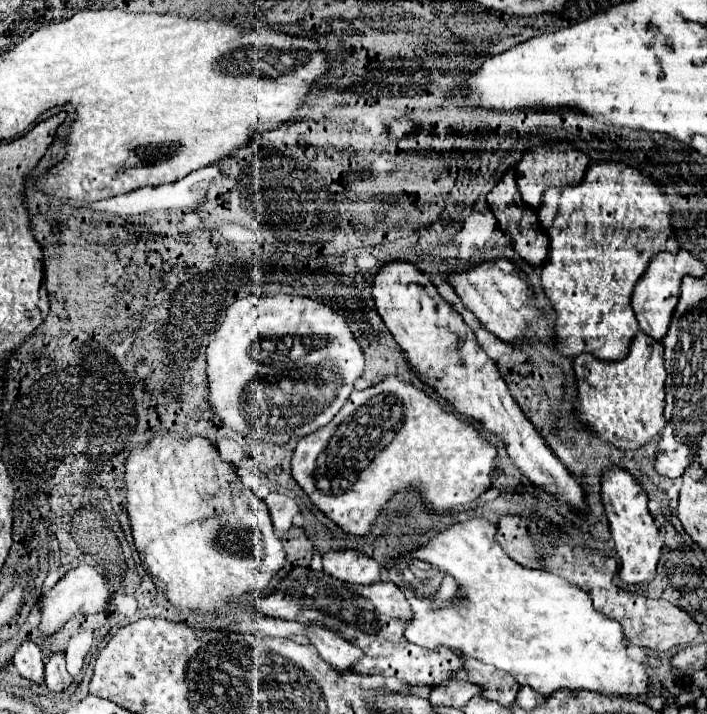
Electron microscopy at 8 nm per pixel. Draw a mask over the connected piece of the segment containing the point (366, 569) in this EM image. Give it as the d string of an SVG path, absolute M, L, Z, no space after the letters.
M328 549L322 553L324 573L348 581L348 583L374 583L380 579L380 565L362 551L356 549Z

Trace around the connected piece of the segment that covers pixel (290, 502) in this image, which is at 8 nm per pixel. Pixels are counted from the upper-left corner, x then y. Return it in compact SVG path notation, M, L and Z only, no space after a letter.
M270 493L266 497L266 505L268 505L268 511L270 511L276 533L286 531L292 525L294 515L300 511L298 503L294 499L290 499L286 495L280 495L280 493Z

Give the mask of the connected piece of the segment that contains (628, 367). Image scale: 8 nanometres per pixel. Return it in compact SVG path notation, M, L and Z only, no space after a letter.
M636 333L630 351L622 361L602 361L592 353L578 355L574 359L574 371L578 377L578 401L576 415L596 429L598 437L618 449L638 449L654 435L662 433L664 419L664 357L662 343L650 341L644 333Z

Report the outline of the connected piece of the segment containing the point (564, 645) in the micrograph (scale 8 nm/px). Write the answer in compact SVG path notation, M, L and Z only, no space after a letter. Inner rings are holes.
M468 519L464 523L452 523L446 529L438 531L418 549L412 549L400 557L386 561L384 569L392 583L404 591L406 599L412 605L412 619L406 623L404 637L422 647L446 645L450 649L461 650L466 655L480 659L482 663L494 665L506 673L510 673L520 685L530 685L534 691L550 695L556 689L588 689L598 691L602 695L644 695L648 693L650 677L646 667L632 661L626 653L626 643L622 635L622 627L608 619L602 611L594 609L590 595L576 585L568 583L564 577L558 577L548 571L526 569L518 565L514 559L506 555L498 541L494 539L496 525L486 519ZM412 561L426 561L436 567L440 573L452 575L460 585L464 595L454 599L450 607L432 607L424 603L424 597L418 597L416 591L416 575L410 571ZM510 583L518 583L518 597Z

